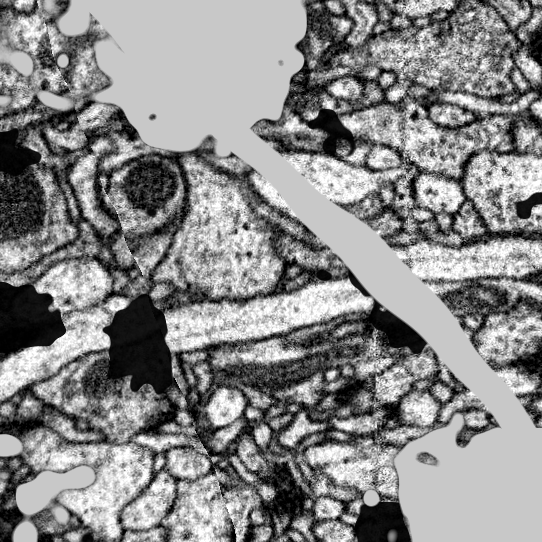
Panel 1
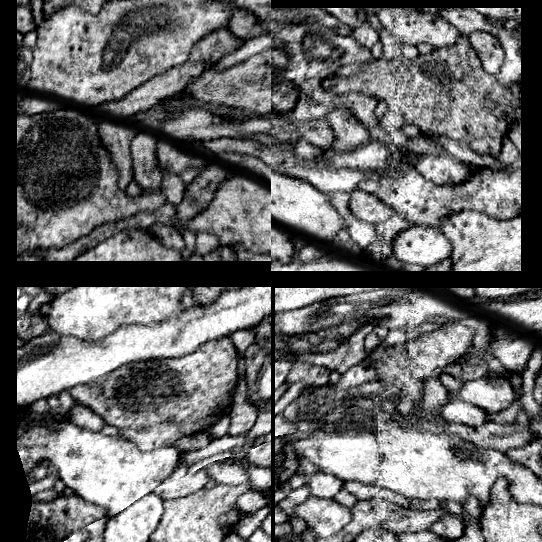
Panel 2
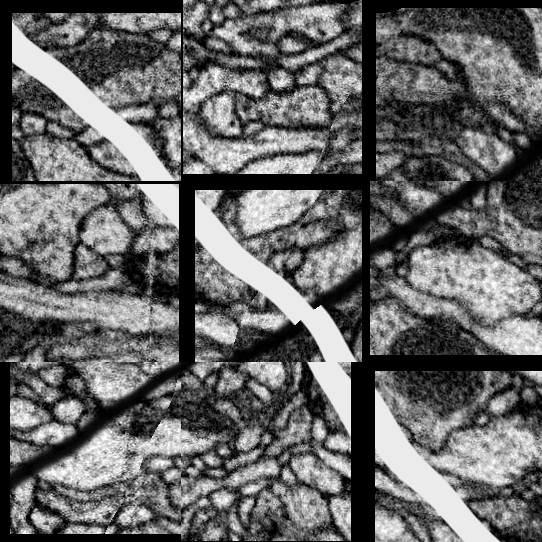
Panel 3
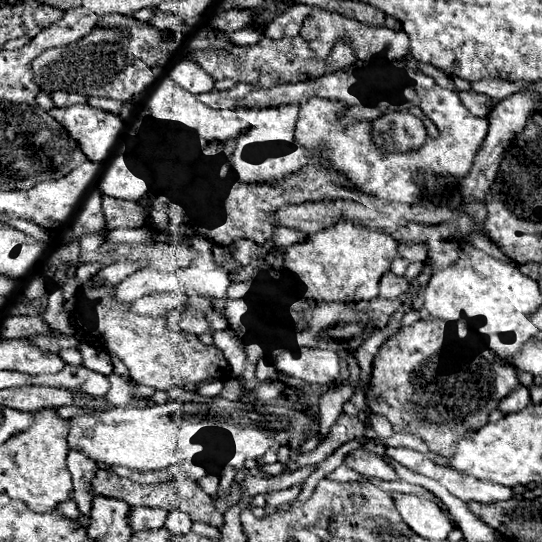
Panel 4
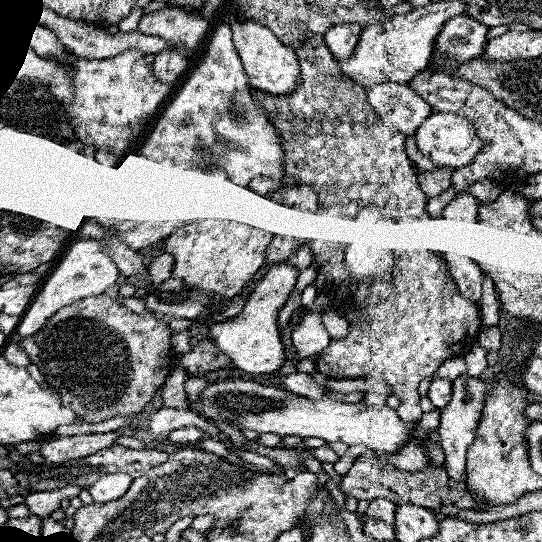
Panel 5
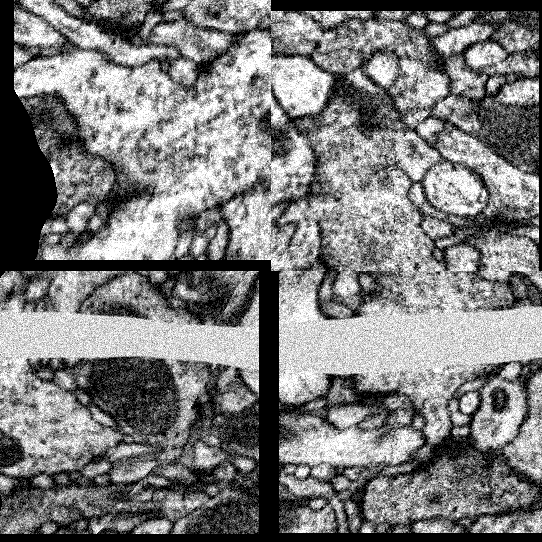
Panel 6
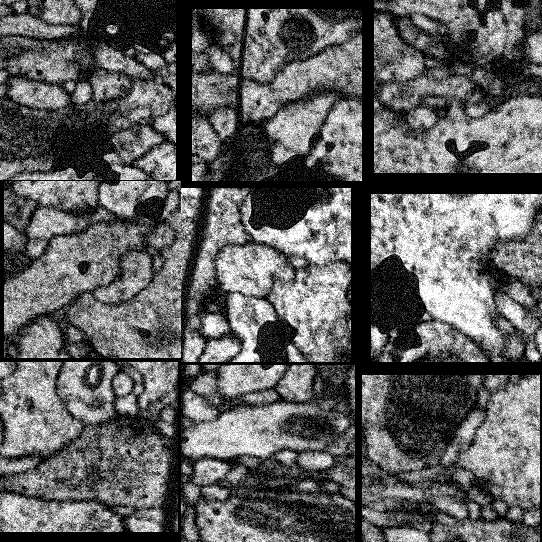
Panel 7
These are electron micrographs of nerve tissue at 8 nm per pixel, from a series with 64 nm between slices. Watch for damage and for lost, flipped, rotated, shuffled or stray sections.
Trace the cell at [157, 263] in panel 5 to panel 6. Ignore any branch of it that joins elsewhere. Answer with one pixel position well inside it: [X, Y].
[216, 247]

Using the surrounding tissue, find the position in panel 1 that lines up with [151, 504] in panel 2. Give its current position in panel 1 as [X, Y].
[166, 487]

